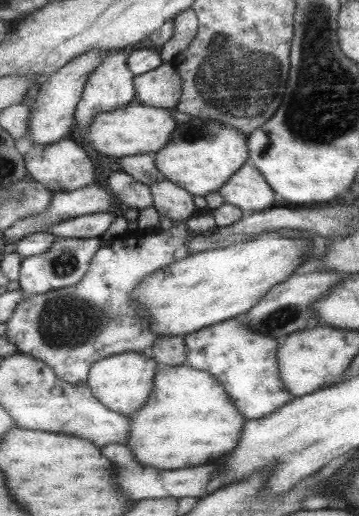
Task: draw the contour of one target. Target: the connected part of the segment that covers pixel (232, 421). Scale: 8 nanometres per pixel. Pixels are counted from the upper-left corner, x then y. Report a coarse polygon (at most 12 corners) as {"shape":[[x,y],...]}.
{"shape":[[161,364],[128,445],[156,469],[236,450],[250,421],[216,375]]}

